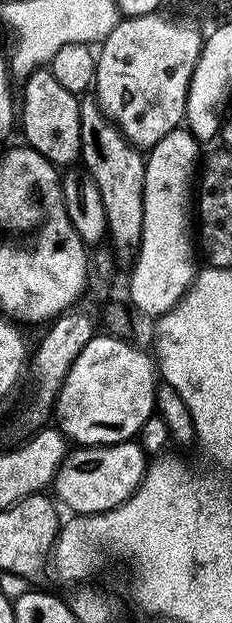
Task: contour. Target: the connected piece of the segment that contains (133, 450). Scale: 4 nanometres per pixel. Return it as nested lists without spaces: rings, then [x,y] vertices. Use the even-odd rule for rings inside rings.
[[[124,440],[118,444],[77,446],[62,460],[51,488],[57,491],[56,499],[70,508],[70,513],[96,516],[99,512],[110,512],[126,504],[137,493],[146,467],[145,451],[141,449],[140,443],[133,440]]]

